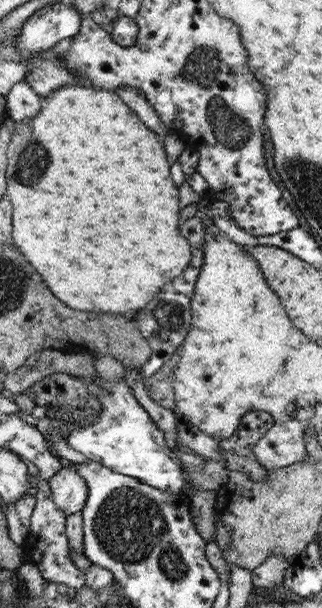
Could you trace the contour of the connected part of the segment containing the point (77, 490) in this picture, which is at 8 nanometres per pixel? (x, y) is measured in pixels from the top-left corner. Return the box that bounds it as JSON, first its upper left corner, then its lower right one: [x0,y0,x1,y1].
[51,467,88,515]

